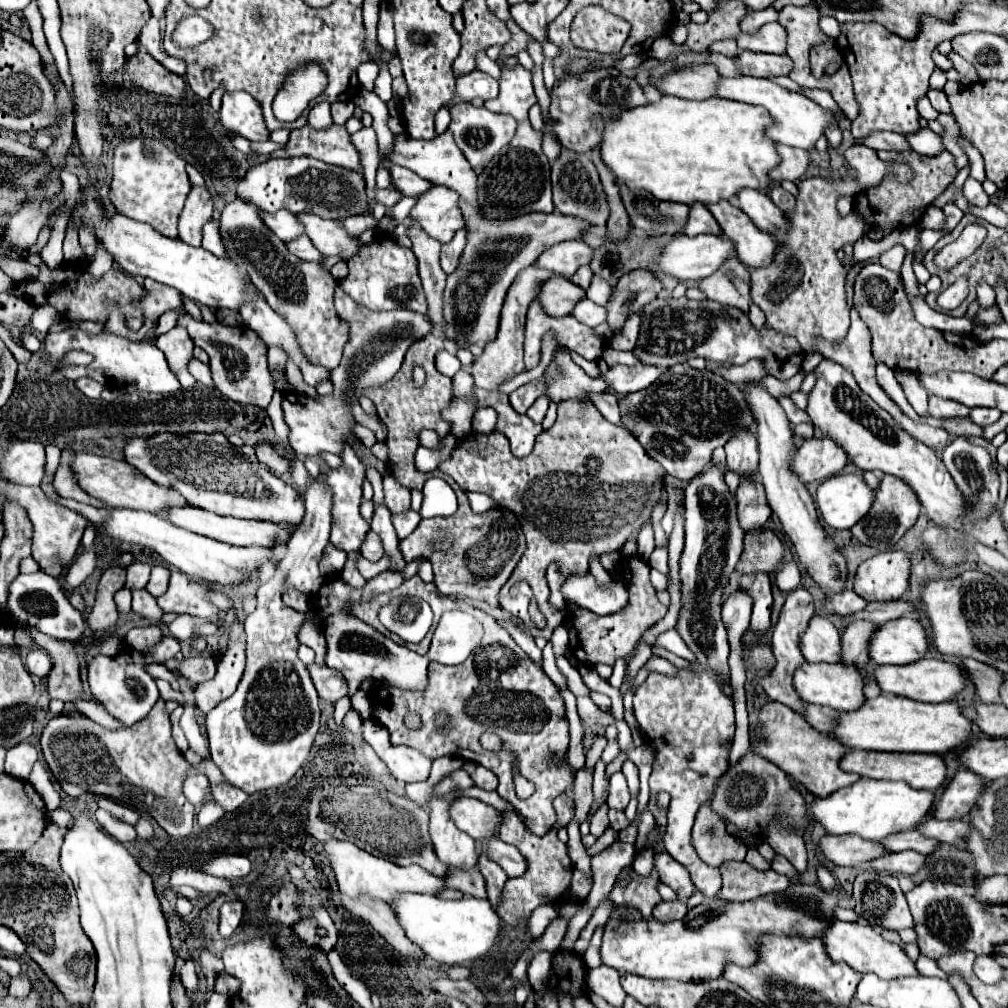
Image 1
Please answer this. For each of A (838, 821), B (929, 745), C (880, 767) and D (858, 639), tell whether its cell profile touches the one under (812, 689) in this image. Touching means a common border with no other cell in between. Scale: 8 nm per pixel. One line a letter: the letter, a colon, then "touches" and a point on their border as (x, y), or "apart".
A: apart
B: touches (854, 709)
C: apart
D: touches (853, 665)

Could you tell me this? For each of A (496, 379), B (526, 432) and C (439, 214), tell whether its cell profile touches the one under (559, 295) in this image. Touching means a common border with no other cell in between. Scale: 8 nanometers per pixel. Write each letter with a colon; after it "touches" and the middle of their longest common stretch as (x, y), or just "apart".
A: touches (544, 283)
B: apart
C: apart

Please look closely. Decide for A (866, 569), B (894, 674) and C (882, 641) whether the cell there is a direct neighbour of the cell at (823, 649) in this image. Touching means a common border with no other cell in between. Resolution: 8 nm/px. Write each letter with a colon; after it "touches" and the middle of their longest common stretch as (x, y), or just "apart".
A: apart
B: apart
C: apart

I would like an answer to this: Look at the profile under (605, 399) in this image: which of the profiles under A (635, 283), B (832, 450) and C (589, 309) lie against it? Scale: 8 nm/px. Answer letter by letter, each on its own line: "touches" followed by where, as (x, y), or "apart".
A: apart
B: apart
C: apart

